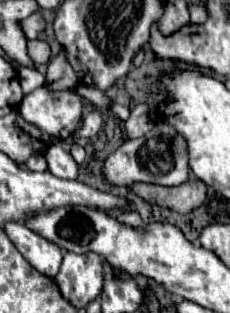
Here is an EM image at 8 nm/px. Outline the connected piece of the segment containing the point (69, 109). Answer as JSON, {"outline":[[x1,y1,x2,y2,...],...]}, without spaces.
{"outline":[[41,86,23,98,19,114,51,138,65,140,81,120,81,98,73,90,53,92]]}

